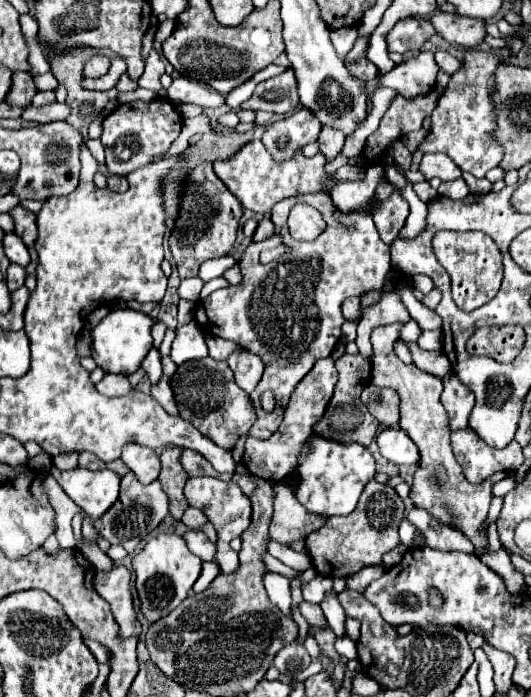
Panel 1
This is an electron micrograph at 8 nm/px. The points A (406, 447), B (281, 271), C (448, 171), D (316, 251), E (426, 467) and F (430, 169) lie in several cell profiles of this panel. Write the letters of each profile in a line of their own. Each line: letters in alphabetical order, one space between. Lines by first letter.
A
B D
C F
E

